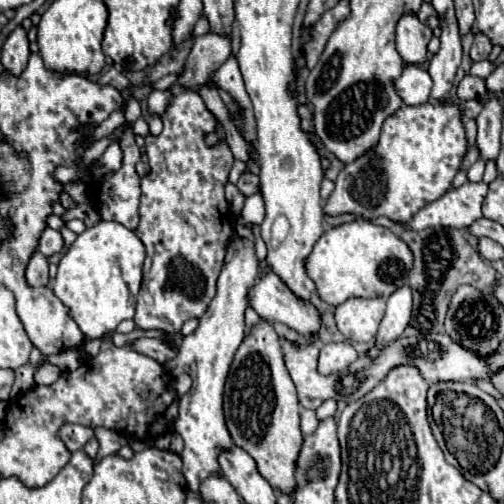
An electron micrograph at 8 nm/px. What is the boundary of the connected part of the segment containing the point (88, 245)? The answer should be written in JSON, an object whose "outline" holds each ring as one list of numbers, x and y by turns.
{"outline":[[99,222,79,234,61,256,53,294,69,308,69,314,87,338,101,338,113,332,119,322,133,318,143,260,145,246,135,232,117,222]]}

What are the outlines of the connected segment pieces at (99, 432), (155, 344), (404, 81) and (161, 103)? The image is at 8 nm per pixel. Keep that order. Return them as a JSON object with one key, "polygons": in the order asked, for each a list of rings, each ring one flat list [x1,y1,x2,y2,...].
{"polygons":[[[93,428,93,432,95,432,95,436,101,444,95,462,99,462,101,458,105,458,109,454,117,454,119,448,127,442,127,438,121,432,113,432,113,430,107,430,107,428]],[[137,338,137,340,133,340,129,346,131,346,135,352,145,354,145,356,157,360,159,364,165,364,167,360,171,360,171,358,177,356,177,350,171,348,167,342,163,342,163,340,159,340,159,338]],[[407,64,403,68,403,74,393,84,395,84,397,94,401,96,403,104,407,104,407,106,425,104,429,100,429,90,433,86,429,72,415,64]],[[153,90,149,94,149,112,163,114,165,108,167,108,167,104,169,104,169,96,171,96,169,90]]]}

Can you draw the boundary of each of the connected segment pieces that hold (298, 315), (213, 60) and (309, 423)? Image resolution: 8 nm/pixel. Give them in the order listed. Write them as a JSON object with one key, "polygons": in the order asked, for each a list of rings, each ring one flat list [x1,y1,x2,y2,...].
{"polygons":[[[267,272,257,280,255,286,247,292,249,306,269,322,283,322,291,330,301,334,317,334,319,332,319,312,311,302,303,302,289,288,285,288,283,280,275,272]],[[207,32,195,38,191,54,187,58,183,76,179,78,181,86,197,90,199,86,209,82,211,72,221,66,231,56,231,34,221,36,215,32]],[[301,410,301,432,303,434,313,434,317,424,319,424,319,420,313,410]]]}

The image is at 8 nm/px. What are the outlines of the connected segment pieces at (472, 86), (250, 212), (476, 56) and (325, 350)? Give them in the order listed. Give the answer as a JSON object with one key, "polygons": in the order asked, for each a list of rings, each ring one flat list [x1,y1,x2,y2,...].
{"polygons":[[[465,74,463,80,457,84,457,96,459,96,459,100,471,100,471,98,481,100,485,94,487,94,485,80,477,78,473,74]],[[253,194,245,200,243,212,241,212,241,224,261,224,265,218,265,204,259,194]],[[484,34,475,35,474,44,471,47,471,59,480,62,488,58,493,49,490,40]],[[331,342,319,348,317,372,333,374,343,372,351,362,357,360,357,350,349,342]]]}

